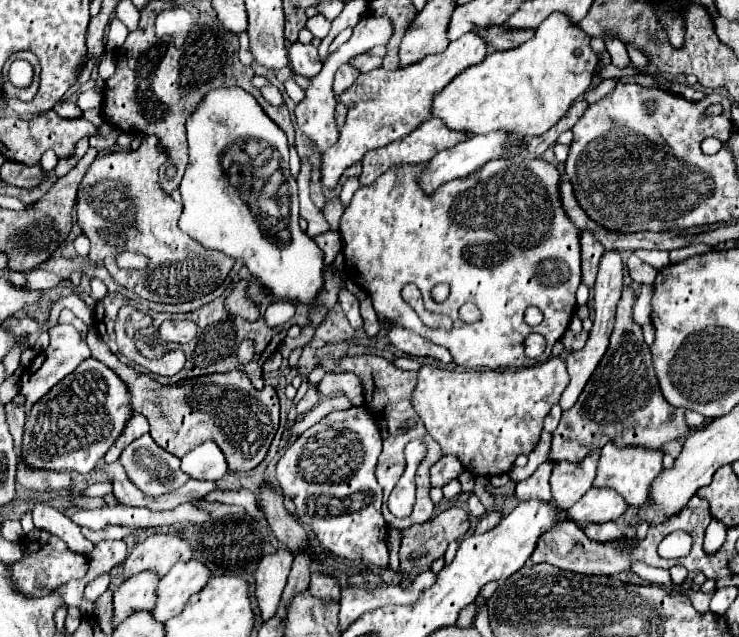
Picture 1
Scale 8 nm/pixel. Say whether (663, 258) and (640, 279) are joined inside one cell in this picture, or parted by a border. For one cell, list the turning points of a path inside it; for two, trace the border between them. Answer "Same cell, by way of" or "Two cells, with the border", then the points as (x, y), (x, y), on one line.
Two cells, with the border (632, 253), (639, 257), (641, 261), (644, 261), (645, 263), (652, 265), (653, 267), (655, 267), (655, 269), (658, 269), (658, 271)

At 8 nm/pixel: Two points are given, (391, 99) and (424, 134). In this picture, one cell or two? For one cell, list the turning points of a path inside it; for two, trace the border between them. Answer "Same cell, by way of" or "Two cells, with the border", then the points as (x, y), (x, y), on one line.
Two cells, with the border (360, 163), (369, 151), (380, 149), (393, 141), (403, 139), (403, 137), (410, 135), (411, 131), (419, 127), (423, 121), (427, 121), (431, 117)

